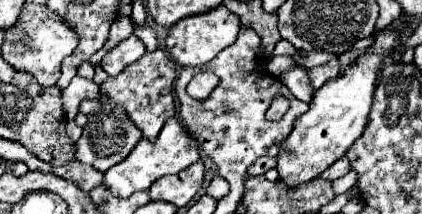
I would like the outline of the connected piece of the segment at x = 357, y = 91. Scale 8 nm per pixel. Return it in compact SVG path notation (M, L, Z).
M394 27L386 31L376 31L376 43L368 49L368 53L358 57L358 61L350 65L338 79L332 79L314 93L310 109L298 117L294 131L288 135L286 143L282 143L282 155L278 153L276 157L278 175L286 187L296 189L298 185L320 177L320 173L328 169L334 161L344 157L346 151L354 145L354 141L362 135L368 123L368 111L372 107L378 71L386 53L398 45L400 35L402 33Z

